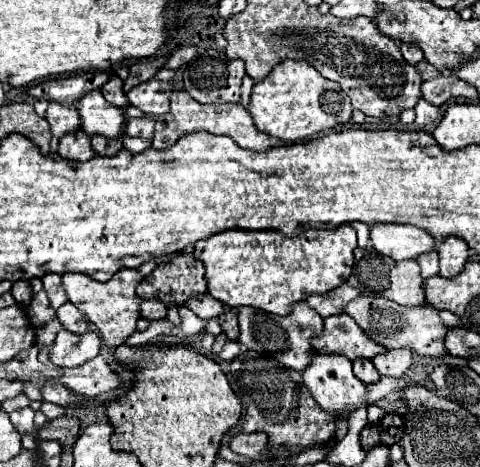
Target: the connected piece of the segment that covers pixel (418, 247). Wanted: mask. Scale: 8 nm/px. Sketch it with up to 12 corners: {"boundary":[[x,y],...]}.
{"boundary":[[400,223],[370,225],[378,253],[416,259],[436,245],[426,231]]}

